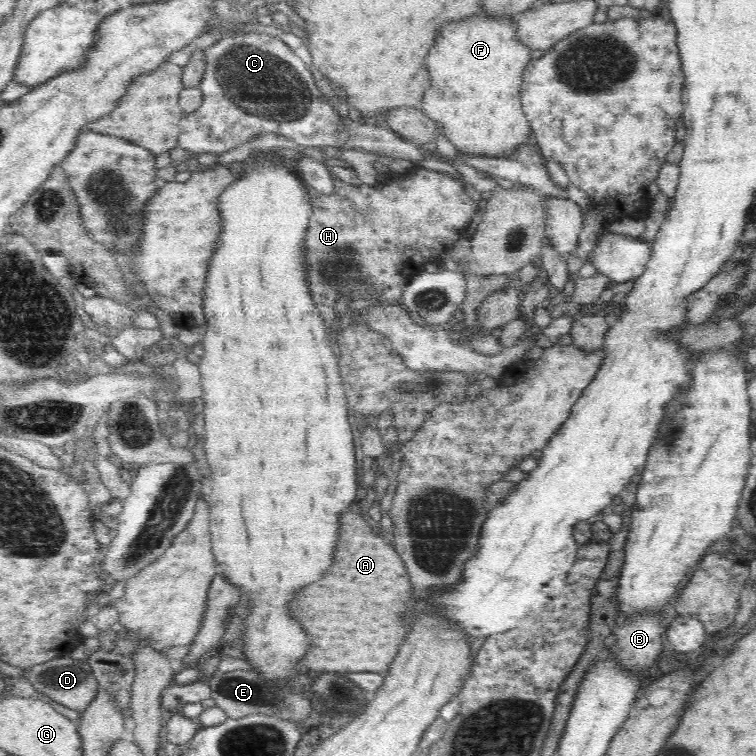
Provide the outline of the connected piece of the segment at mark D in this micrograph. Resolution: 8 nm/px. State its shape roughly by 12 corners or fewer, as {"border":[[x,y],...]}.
{"border":[[52,658],[26,671],[34,690],[81,713],[99,683],[87,659]]}

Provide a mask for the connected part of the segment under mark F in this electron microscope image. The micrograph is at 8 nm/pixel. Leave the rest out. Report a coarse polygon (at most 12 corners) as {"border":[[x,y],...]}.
{"border":[[480,10],[426,56],[422,110],[464,155],[533,140],[532,50]]}

